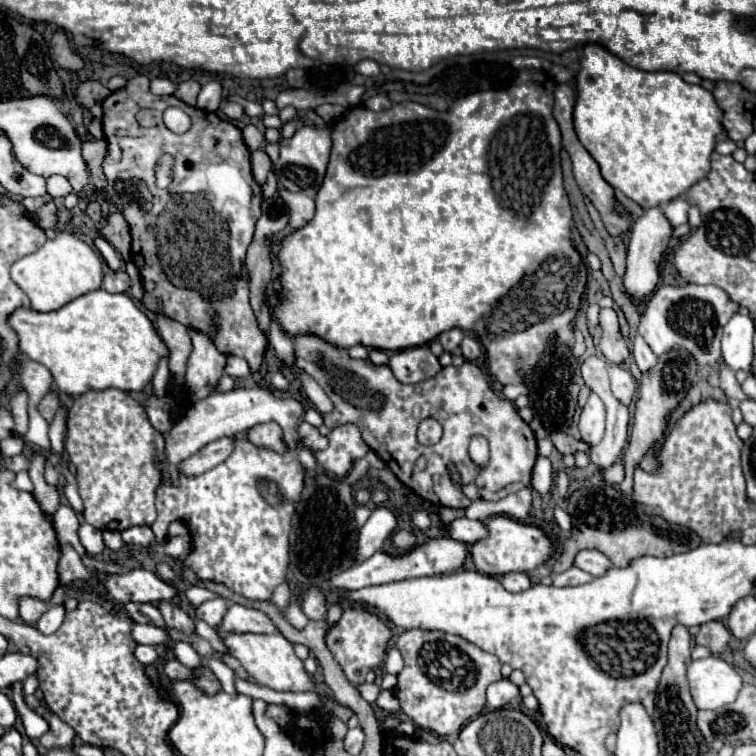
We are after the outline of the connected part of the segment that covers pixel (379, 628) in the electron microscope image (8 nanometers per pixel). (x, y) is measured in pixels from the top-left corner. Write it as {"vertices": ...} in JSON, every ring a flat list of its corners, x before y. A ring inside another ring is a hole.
{"vertices":[[352,608,352,610,344,612,340,622,336,626,332,626,326,634,328,650,334,654,334,658,342,666,344,674,348,676,348,680,356,686,364,684,366,672,374,670,384,660,388,640,390,640,390,628,384,626,384,622,376,614,370,614,360,608]]}

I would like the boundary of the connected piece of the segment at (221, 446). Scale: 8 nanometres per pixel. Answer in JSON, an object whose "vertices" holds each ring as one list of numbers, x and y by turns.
{"vertices":[[220,438,220,440,214,440,210,444,206,444,204,448,200,448,200,452,196,452,196,456,190,456,188,460,180,462,180,472,186,474,186,476,194,476,194,474,200,474,200,472,206,472,208,468,214,468,216,464,224,462,232,450,234,450,234,440,236,438]]}

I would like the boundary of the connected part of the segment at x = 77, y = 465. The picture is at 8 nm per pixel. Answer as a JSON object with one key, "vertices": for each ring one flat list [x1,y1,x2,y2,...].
{"vertices":[[118,388,90,390,76,398,72,408,68,410,68,436,64,446,68,452,68,460,76,470,78,492,84,500,82,516,84,520,88,520,88,524,98,530,122,532,132,526,150,526,156,520,154,492,156,484,162,482,162,472,160,468,156,468,156,460,160,460,160,452,164,450,164,438,160,432,156,432,154,436,154,432,156,430,152,428,152,424,148,424,148,416,142,404]]}

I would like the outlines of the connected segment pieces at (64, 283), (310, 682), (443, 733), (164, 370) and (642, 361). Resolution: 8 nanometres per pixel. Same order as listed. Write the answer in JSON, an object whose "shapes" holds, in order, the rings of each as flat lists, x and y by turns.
{"shapes":[[[56,230,52,240,46,240,38,252,20,258,12,270,12,280,26,292,32,308,38,312,52,312,70,300,98,290,102,284,102,264,98,254,68,230]],[[226,632,222,638,224,646,228,648,228,654,240,660,242,668,262,686,268,686,272,690,280,692,304,692,314,688,314,678,306,674,302,660,294,654,294,646,282,636,282,634,236,634]],[[406,630,398,636,396,648,404,656,404,668,398,674,398,686,394,690,396,698,400,700,402,712,414,722,414,726,418,726,420,730,428,730,440,738,458,734,460,728,468,720,480,716,480,712,486,706,486,688,492,682,502,678,500,660,496,656,476,648,474,644,468,644,460,636,448,636,442,632,428,632,428,630]],[[164,356,160,360,160,364,158,364,158,370,156,370,154,380,152,380,152,390,154,392,164,392,166,382,168,382,168,374,170,374,170,370,168,370,168,356]],[[636,334,634,342,632,342,632,354,642,372,646,372,648,368,652,368,652,364,656,364,656,354,652,352,652,348,648,348,646,340,640,334]]]}

